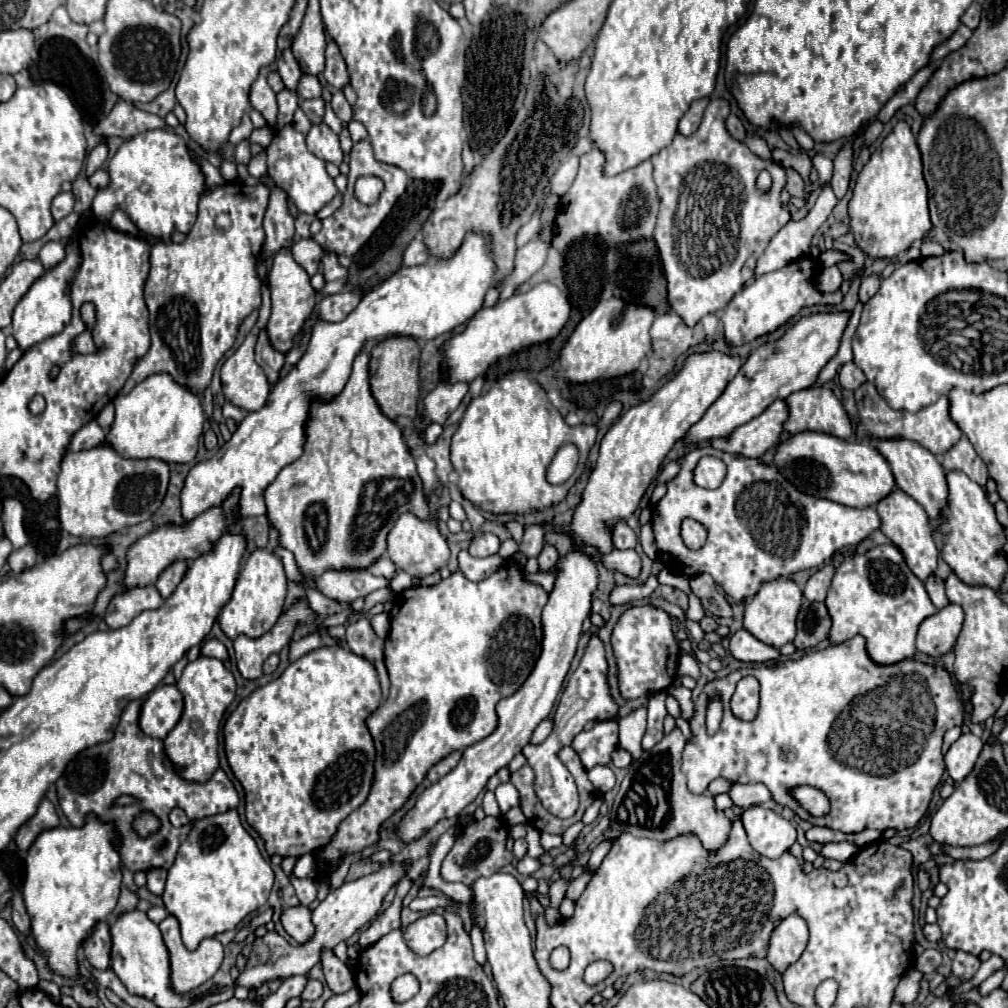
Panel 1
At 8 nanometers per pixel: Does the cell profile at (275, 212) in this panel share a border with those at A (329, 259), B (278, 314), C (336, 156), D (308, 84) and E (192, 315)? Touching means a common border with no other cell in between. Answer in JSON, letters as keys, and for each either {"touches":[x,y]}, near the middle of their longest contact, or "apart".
{"A":"apart","B":{"touches":[279,249]},"C":"apart","D":"apart","E":{"touches":[262,223]}}

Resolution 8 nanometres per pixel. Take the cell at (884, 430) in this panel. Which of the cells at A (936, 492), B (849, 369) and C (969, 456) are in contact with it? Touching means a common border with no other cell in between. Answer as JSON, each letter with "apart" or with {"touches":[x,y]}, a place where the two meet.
{"A":{"touches":[911,440]},"B":{"touches":[858,386]},"C":{"touches":[951,447]}}

